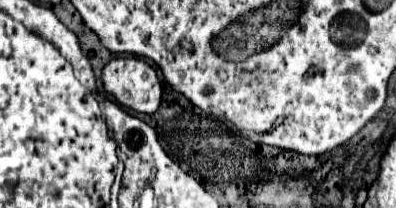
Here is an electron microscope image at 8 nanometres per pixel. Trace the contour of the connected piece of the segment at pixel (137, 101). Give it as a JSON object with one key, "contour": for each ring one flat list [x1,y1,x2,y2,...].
{"contour":[[117,57,101,71,103,87,123,107,137,113,155,113,161,103,161,83,155,69,143,59]]}

